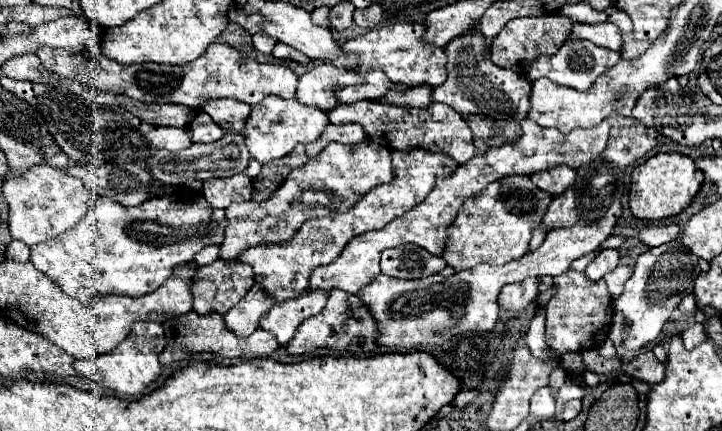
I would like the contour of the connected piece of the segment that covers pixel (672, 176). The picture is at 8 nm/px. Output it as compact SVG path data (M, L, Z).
M656 154L646 160L646 164L638 166L632 172L632 190L630 190L630 210L640 220L662 220L680 214L686 210L694 196L700 192L704 178L696 168L694 160L682 154Z

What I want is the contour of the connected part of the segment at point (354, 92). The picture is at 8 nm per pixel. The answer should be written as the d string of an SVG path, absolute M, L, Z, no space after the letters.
M368 70L364 80L354 86L336 86L336 100L338 104L354 104L360 100L380 100L386 96L388 90L406 90L398 86L382 74L382 70Z

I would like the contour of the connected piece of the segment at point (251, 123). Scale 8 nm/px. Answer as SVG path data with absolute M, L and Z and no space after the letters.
M268 96L260 104L252 106L252 112L244 124L244 130L236 132L236 134L240 134L246 140L246 146L254 160L258 160L260 164L268 164L276 158L282 158L286 154L294 152L294 148L298 144L316 142L326 126L328 126L326 112L322 112L314 106L304 106L296 98L284 100L278 96Z

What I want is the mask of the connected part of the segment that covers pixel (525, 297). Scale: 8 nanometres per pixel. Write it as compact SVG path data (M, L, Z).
M526 278L524 282L504 286L498 296L498 306L504 310L510 310L510 312L520 312L532 300L536 300L536 296L538 296L538 280Z

